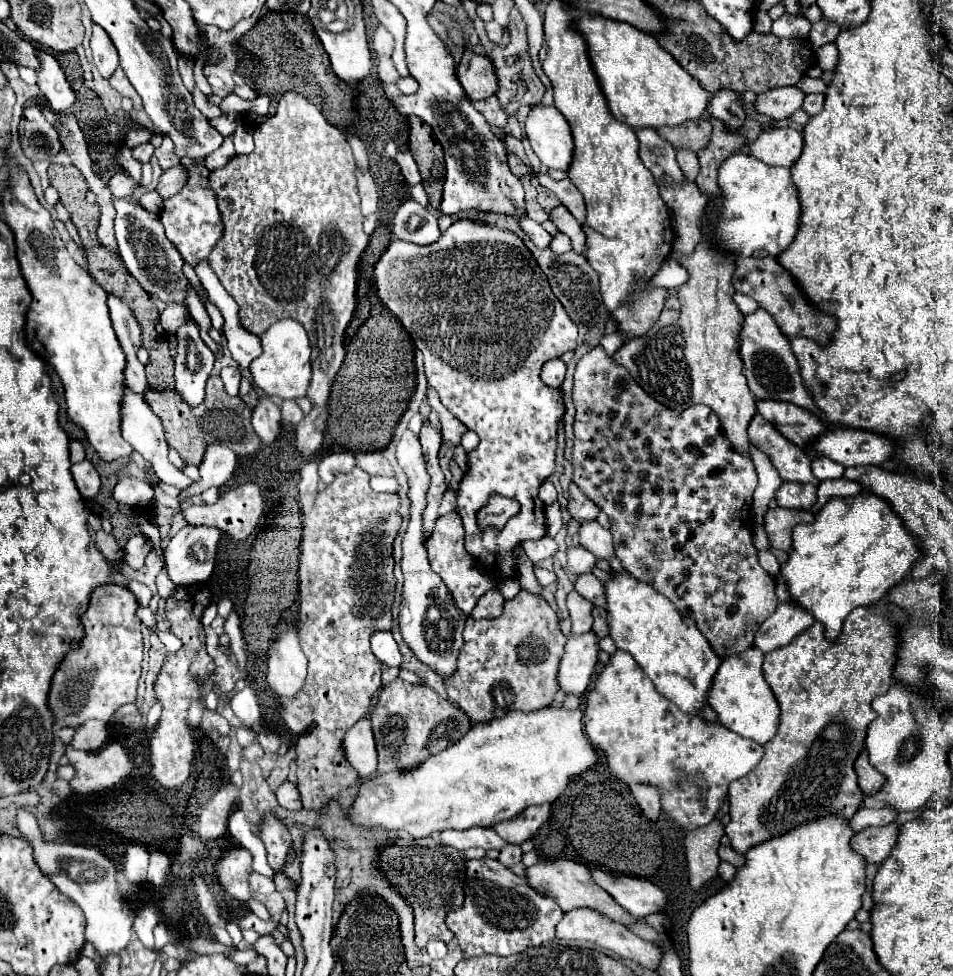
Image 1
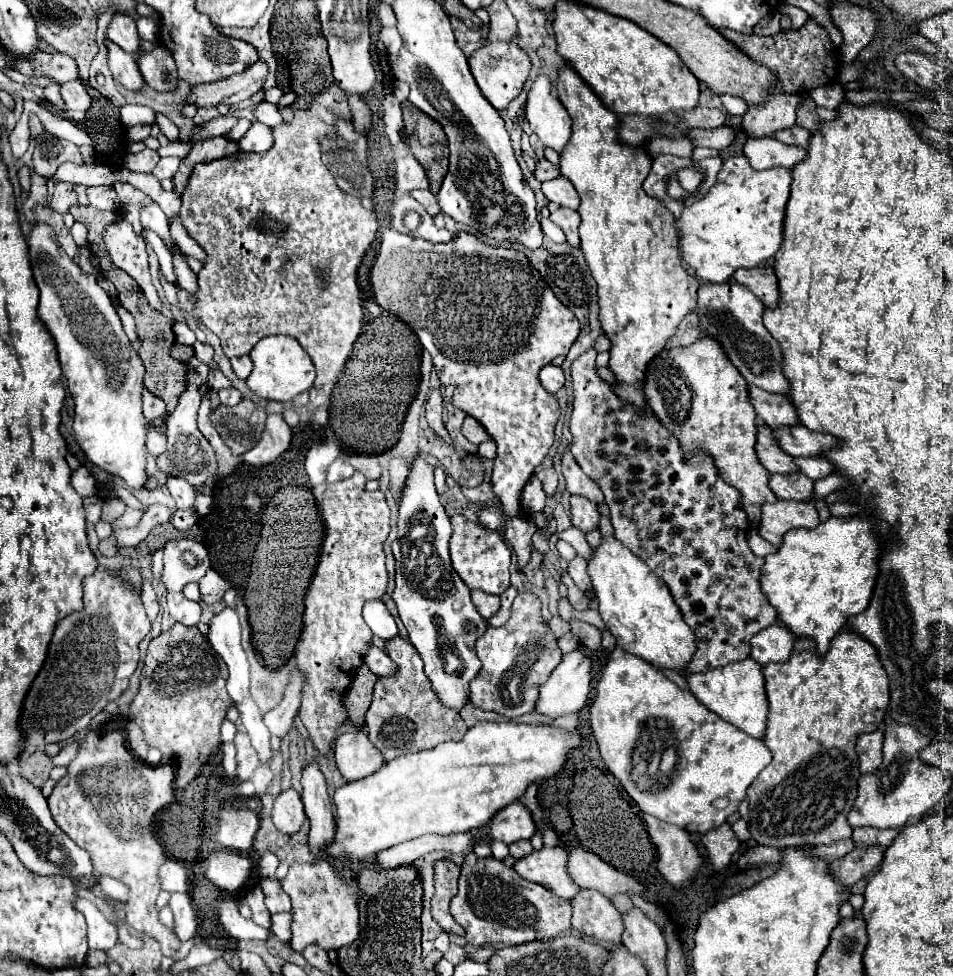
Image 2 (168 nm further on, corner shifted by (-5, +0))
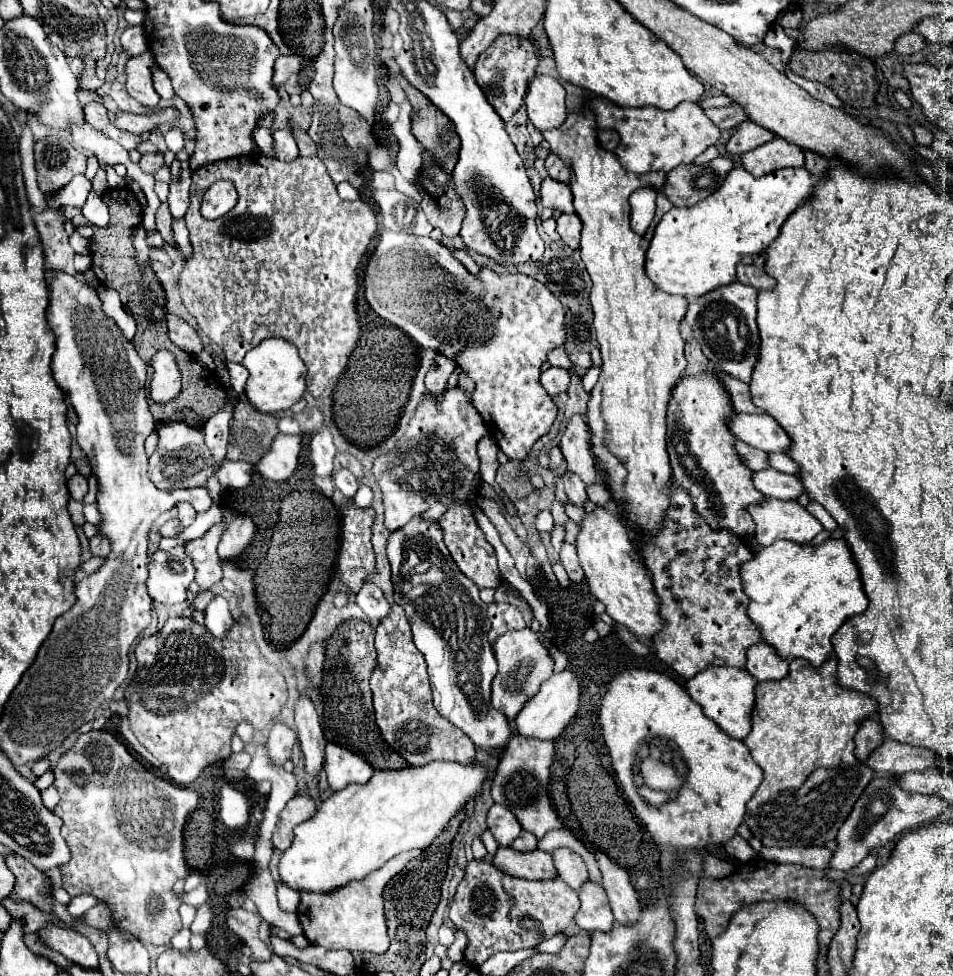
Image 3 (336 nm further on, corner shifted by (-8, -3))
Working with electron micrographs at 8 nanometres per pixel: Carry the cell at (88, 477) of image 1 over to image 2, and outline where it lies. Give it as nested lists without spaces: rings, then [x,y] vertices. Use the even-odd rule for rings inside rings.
[[[79,466],[71,476],[71,486],[79,496],[91,496],[95,494],[95,478],[89,474],[85,466]]]

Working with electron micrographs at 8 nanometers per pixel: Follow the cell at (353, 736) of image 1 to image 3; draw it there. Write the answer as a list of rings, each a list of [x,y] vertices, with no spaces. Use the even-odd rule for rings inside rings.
[[[336,743],[326,745],[324,771],[334,791],[344,789],[350,783],[368,783],[374,775],[374,767],[366,759]]]

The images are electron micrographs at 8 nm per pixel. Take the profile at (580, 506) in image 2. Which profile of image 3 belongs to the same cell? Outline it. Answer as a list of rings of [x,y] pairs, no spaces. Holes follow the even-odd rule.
[[[564,473],[562,479],[564,479],[564,489],[568,495],[568,501],[576,507],[584,507],[588,493],[586,493],[586,485],[582,483],[582,479],[578,479],[576,475],[570,475],[570,473]]]

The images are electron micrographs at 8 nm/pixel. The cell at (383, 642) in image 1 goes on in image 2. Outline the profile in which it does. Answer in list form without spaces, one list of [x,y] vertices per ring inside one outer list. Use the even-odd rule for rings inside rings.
[[[367,600],[367,604],[363,606],[363,620],[381,640],[391,640],[397,632],[397,624],[383,600]]]

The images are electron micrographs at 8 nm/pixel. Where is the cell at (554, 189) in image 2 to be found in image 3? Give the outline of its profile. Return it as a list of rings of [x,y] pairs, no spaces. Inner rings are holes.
[[[546,177],[542,181],[540,197],[542,197],[544,207],[550,207],[550,209],[560,211],[560,213],[572,213],[574,211],[572,191],[570,191],[570,187],[566,183],[558,183],[558,181]]]

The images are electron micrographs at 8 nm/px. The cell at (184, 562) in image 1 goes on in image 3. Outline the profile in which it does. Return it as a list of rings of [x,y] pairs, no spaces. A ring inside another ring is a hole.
[[[182,545],[170,551],[156,551],[148,569],[148,593],[154,601],[166,605],[178,605],[186,601],[188,585],[194,581],[196,567]]]

